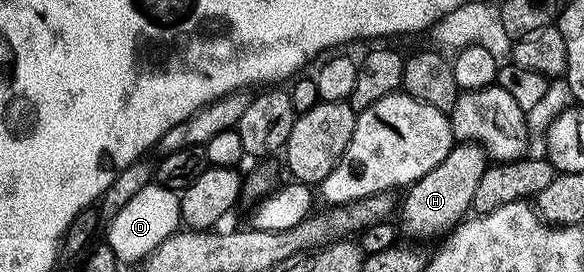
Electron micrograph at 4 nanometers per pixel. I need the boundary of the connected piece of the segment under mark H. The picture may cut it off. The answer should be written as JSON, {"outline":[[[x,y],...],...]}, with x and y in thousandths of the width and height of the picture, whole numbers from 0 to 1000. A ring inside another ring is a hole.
{"outline":[[[789,522],[729,647],[723,647],[690,702],[692,746],[683,746],[682,831],[699,875],[740,875],[745,860],[765,864],[803,798],[812,735],[812,691],[825,662],[825,632],[839,607],[829,551],[812,522]]]}

